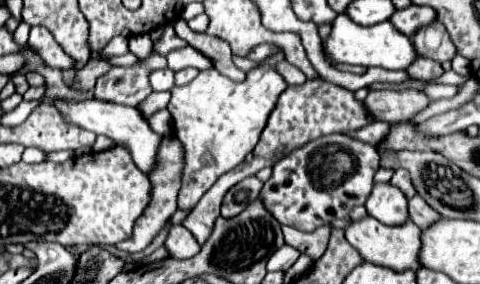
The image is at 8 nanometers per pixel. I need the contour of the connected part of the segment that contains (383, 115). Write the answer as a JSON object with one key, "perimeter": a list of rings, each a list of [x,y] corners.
{"perimeter":[[[374,90],[366,96],[364,110],[374,120],[396,122],[396,120],[406,120],[414,112],[424,110],[428,106],[428,102],[430,102],[428,96],[424,92],[416,92],[416,90],[404,90],[404,92]]]}

